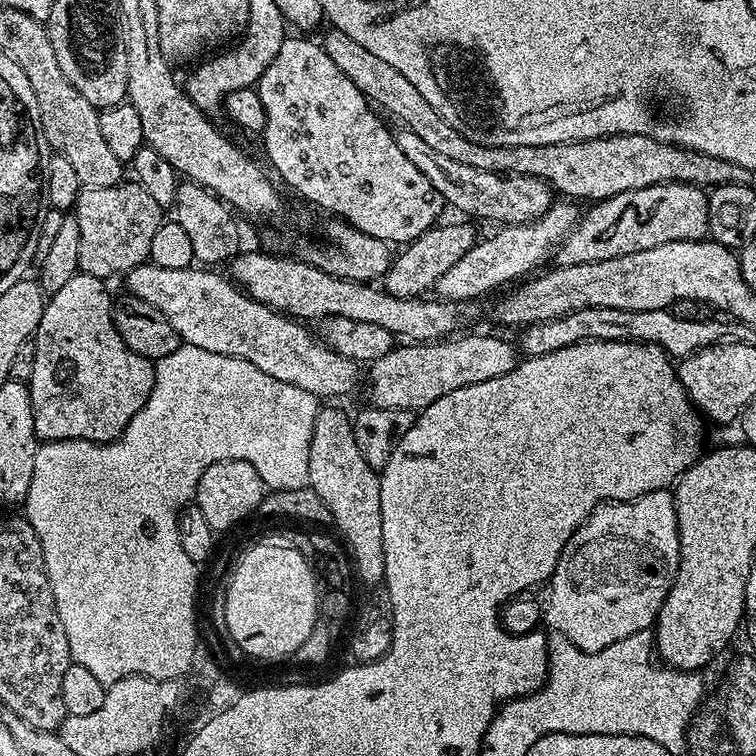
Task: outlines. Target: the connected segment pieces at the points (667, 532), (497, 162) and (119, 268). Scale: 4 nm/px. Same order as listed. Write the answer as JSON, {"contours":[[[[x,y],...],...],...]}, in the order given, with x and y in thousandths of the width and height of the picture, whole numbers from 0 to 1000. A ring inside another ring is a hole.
{"contours":[[[[872,646],[864,651],[849,653],[837,661],[800,664],[779,680],[775,692],[749,717],[749,722],[738,738],[738,749],[733,754],[730,766],[722,774],[722,787],[718,790],[718,794],[721,792],[720,820],[726,825],[726,832],[730,836],[743,837],[749,844],[754,844],[762,854],[776,862],[796,860],[823,844],[833,844],[833,839],[856,836],[866,827],[868,817],[873,813],[873,808],[889,780],[889,772],[894,767],[894,755],[898,747],[899,708],[897,706],[897,685],[894,684],[894,659],[888,649]]],[[[435,36],[426,52],[426,62],[437,71],[442,87],[479,119],[479,124],[499,144],[509,143],[529,169],[541,169],[569,198],[574,198],[586,212],[599,212],[611,220],[622,220],[634,228],[660,228],[669,233],[704,233],[718,239],[731,255],[763,266],[792,267],[806,265],[824,254],[837,254],[866,243],[919,243],[922,246],[946,246],[950,243],[991,242],[992,229],[981,220],[967,217],[962,212],[950,212],[937,206],[902,204],[894,206],[896,197],[876,192],[872,187],[854,180],[799,180],[795,185],[772,185],[765,190],[702,190],[684,196],[655,196],[622,188],[601,167],[595,167],[579,148],[553,124],[521,87],[495,77],[489,66],[479,66],[474,56],[458,50],[446,37]],[[503,142],[503,143],[501,143]],[[757,259],[763,259],[757,261]],[[767,263],[767,265],[766,265]]],[[[160,241],[151,246],[135,246],[134,249],[112,249],[107,247],[106,261],[101,265],[98,271],[98,284],[101,292],[104,294],[104,304],[108,310],[108,331],[106,332],[106,360],[114,365],[131,365],[134,368],[144,368],[143,365],[153,365],[168,362],[184,349],[192,348],[198,336],[198,319],[202,317],[204,310],[209,306],[209,299],[214,294],[214,276],[209,272],[209,267],[204,267],[204,262],[198,262],[198,257],[193,257],[193,251],[188,251],[184,243],[179,241]]]]}

